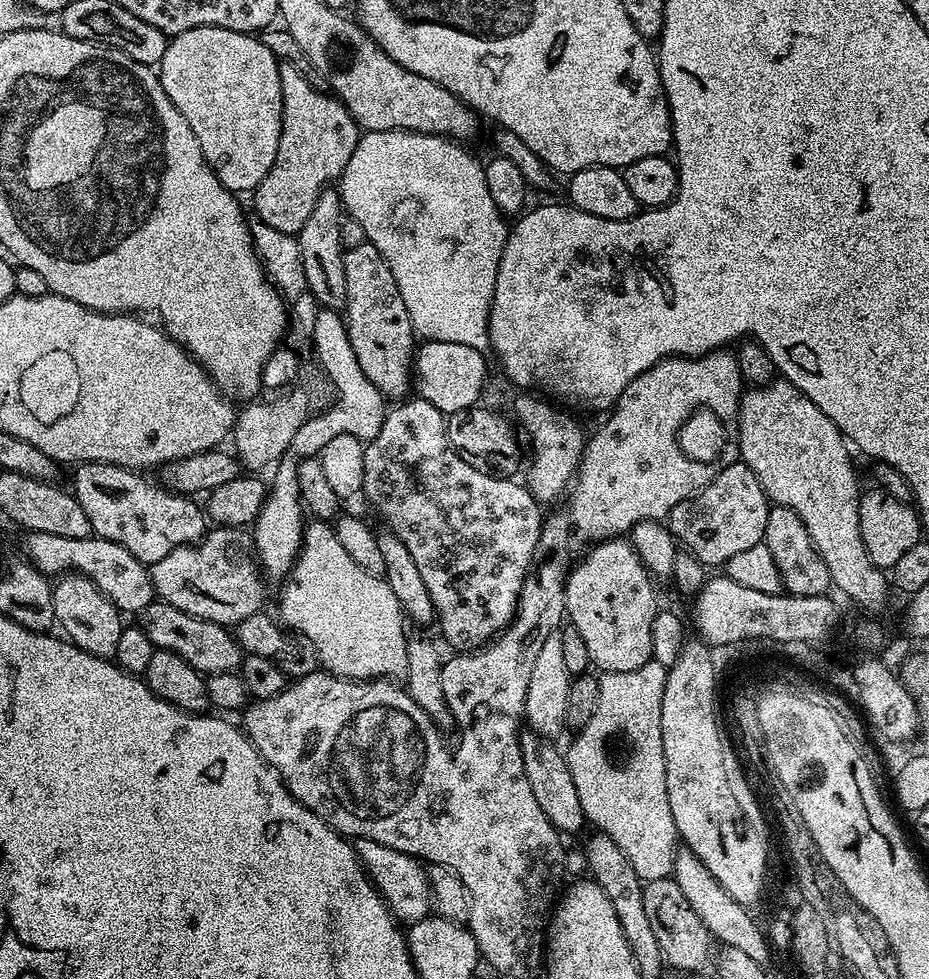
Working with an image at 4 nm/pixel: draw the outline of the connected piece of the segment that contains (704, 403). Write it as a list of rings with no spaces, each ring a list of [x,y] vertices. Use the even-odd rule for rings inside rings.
[[[732,350],[707,352],[705,356],[695,358],[673,356],[660,360],[653,368],[634,378],[630,386],[626,386],[611,409],[612,417],[584,447],[584,457],[566,496],[568,508],[558,509],[549,520],[547,517],[543,525],[543,535],[556,539],[556,549],[552,557],[524,581],[516,619],[483,650],[456,654],[453,660],[448,658],[443,661],[442,687],[453,721],[460,727],[458,736],[468,736],[472,728],[480,728],[484,736],[514,736],[521,733],[526,686],[530,686],[534,661],[542,650],[542,642],[557,635],[566,620],[564,584],[568,581],[574,561],[587,553],[589,548],[630,533],[640,520],[663,521],[674,506],[688,503],[702,489],[710,486],[710,482],[714,482],[726,466],[737,463],[740,460],[741,395],[742,377],[736,352]]]

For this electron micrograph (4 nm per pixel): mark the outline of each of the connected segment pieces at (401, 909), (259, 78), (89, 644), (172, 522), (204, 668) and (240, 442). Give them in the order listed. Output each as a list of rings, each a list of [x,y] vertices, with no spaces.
[[[356,840],[354,844],[356,857],[368,873],[368,879],[376,887],[380,897],[388,903],[388,911],[396,917],[401,925],[411,926],[420,920],[427,920],[433,911],[432,882],[425,865],[417,857],[382,846],[382,842],[373,840]]]
[[[202,26],[194,30],[186,30],[182,34],[169,39],[166,54],[162,54],[158,65],[158,75],[162,82],[162,90],[166,90],[166,98],[170,98],[170,102],[174,102],[178,114],[182,114],[182,118],[186,118],[190,130],[194,130],[194,138],[198,138],[198,146],[202,146],[202,154],[206,158],[208,165],[214,170],[218,182],[222,182],[222,186],[226,186],[230,191],[237,194],[251,193],[260,185],[262,178],[266,178],[270,166],[274,166],[274,154],[278,154],[278,138],[282,134],[281,61],[267,49],[263,39],[256,39],[260,38],[247,32],[235,32],[234,30],[215,28],[214,26]]]
[[[65,573],[53,585],[52,601],[56,624],[66,632],[65,637],[71,643],[79,646],[83,652],[103,659],[115,657],[124,627],[123,617],[116,604],[107,599],[89,579],[80,573]]]
[[[81,463],[70,485],[76,501],[86,510],[93,533],[101,540],[126,546],[145,566],[161,562],[175,548],[194,545],[206,535],[206,512],[191,496],[171,492],[159,482],[143,480],[139,471],[113,464]]]
[[[163,602],[146,606],[142,613],[142,627],[146,638],[150,638],[153,649],[172,651],[184,659],[198,673],[205,677],[223,672],[236,672],[242,664],[242,649],[235,635],[227,627],[204,621],[183,613],[177,607]]]
[[[292,392],[289,396],[276,396],[273,400],[257,399],[247,403],[237,415],[235,425],[230,433],[230,444],[234,455],[240,461],[241,469],[248,474],[264,474],[282,458],[282,454],[290,446],[290,438],[298,434],[298,426],[309,419],[308,400],[300,392]]]

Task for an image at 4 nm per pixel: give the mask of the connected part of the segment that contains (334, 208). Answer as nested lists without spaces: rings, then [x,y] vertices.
[[[329,186],[324,189],[318,202],[314,202],[314,210],[310,213],[310,218],[306,218],[306,226],[302,226],[302,230],[298,233],[302,266],[306,270],[306,278],[303,283],[306,285],[307,291],[311,292],[320,307],[337,310],[343,309],[346,302],[346,270],[344,269],[346,245],[344,245],[343,238],[340,237],[340,212],[342,216],[339,191],[335,187]]]

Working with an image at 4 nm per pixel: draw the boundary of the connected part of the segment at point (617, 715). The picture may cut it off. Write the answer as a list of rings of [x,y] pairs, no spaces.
[[[654,659],[643,664],[638,670],[603,673],[599,677],[600,697],[598,698],[598,706],[594,710],[594,718],[590,718],[590,722],[584,724],[584,727],[577,735],[580,737],[569,748],[566,748],[568,769],[574,778],[574,790],[578,790],[578,798],[582,802],[585,821],[591,827],[593,824],[596,827],[593,829],[597,833],[608,836],[610,842],[614,842],[614,846],[618,846],[618,850],[622,850],[622,854],[626,854],[626,862],[630,862],[630,866],[634,866],[634,874],[638,874],[638,878],[642,882],[669,879],[673,875],[675,858],[678,851],[678,837],[676,827],[674,826],[674,814],[670,814],[670,798],[666,794],[666,762],[664,761],[664,751],[662,750],[662,696],[666,690],[667,677],[668,669],[663,668]]]

